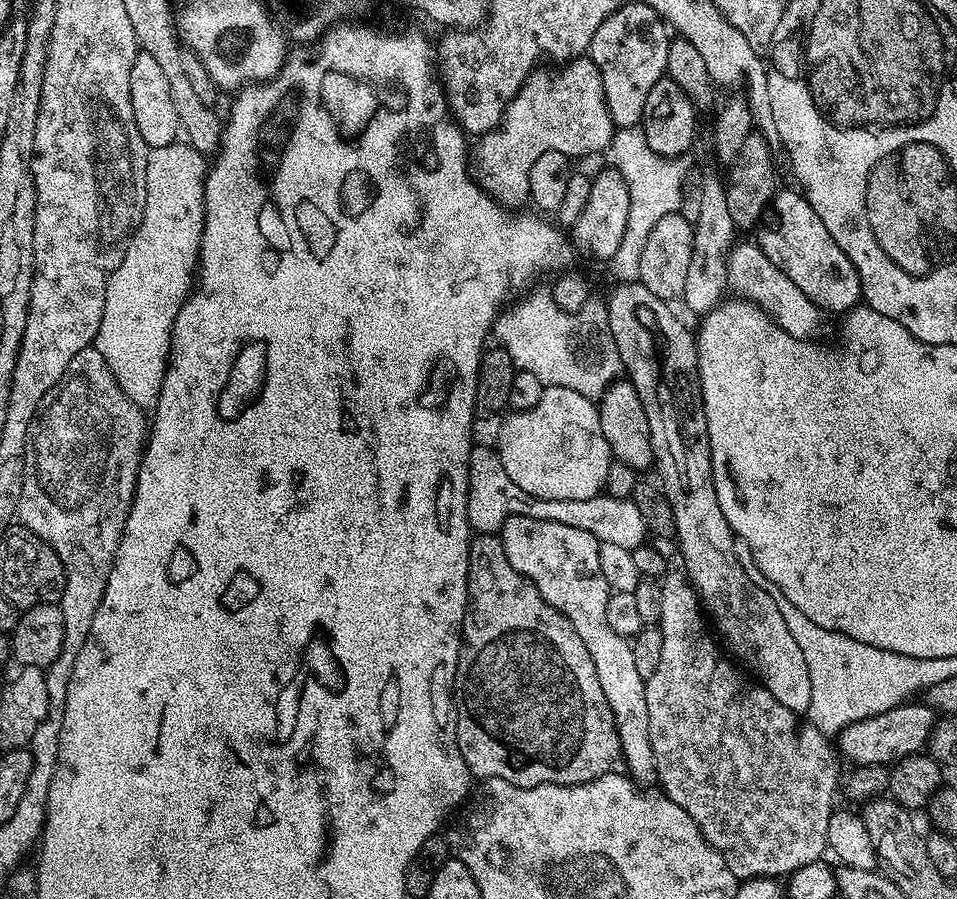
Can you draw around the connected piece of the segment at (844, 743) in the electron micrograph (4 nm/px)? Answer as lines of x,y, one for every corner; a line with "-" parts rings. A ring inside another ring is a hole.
900,702
882,714
874,714
862,722
854,722
850,726
846,726
838,737
838,743
840,743
838,752
843,759
845,756
846,759
853,760
853,765
856,766
865,764
891,766
902,758
917,755
927,745
932,728
935,727
937,721
937,713
933,712
927,704
-
859,732
864,732
860,736
860,752
855,748
855,736

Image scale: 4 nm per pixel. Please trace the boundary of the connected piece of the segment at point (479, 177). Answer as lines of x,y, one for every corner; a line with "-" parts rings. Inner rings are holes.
577,58
567,61
551,76
548,72
533,71
532,75
518,90
518,94
508,103
504,117
496,128
483,133
474,144
474,176
481,188
489,192
499,204
509,210
520,210
529,203
530,166
538,162
538,157
546,150
558,150
570,158
592,156
614,140
614,125
608,113
608,103
604,97
602,78
596,63
591,58

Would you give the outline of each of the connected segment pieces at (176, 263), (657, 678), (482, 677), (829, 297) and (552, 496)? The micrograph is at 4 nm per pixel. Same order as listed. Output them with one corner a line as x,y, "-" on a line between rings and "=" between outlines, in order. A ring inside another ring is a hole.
177,142
149,151
144,217
128,241
132,252
126,250
122,262
117,266
120,272
114,269
108,275
112,281
112,288
106,288
108,316
102,314
94,347
98,354
102,354
102,358
106,358
106,366
110,374
114,374
118,386
122,386
126,398
133,400
142,410
151,409
160,397
172,355
172,327
178,318
178,310
182,310
194,288
194,277
200,263
200,239
204,229
205,175
205,157
187,142
=
669,570
664,573
660,584
660,661
656,664
652,676
647,677
644,689
646,690
646,714
650,714
650,746
654,750
654,762
656,763
656,780
661,784
663,795
669,796
675,804
682,806
690,818
700,827
701,834
706,842
730,866
737,881
759,880
761,878
787,878
793,872
797,872
802,866
810,866
825,855
828,847
826,838
826,826
830,826
830,818
834,811
832,799
836,796
836,779
840,776
840,768
836,765
837,753
830,745
829,737
823,736
813,724
798,718
795,712
791,712
782,703
770,694
770,690
750,678
747,680
726,657
720,656
721,645
712,641
708,633
705,613
695,588
688,580
688,575
683,570
=
496,534
473,535
468,546
468,611
464,613
454,699
458,750
473,777
502,778
519,788
533,788
543,784
585,784
611,772
620,772
624,768
622,742
618,738
614,714
610,710
610,702
606,702
606,694
602,694
602,685
598,683
598,670
594,670
594,658
590,658
590,650
586,650
582,638
578,638
578,630
574,630
566,617
542,598
534,582
530,582
522,574
518,574
514,566
510,566
504,544
=
795,187
783,188
773,195
772,203
759,225
761,250
770,262
774,262
774,266
778,266
778,270
782,270
782,274
786,274
786,278
790,278
790,282
794,282
794,286
798,286
798,290
802,290
802,294
806,294
806,298
816,303
817,308
825,313
851,312
862,300
856,267
850,258
846,258
842,246
830,238
830,230
826,230
822,218
818,218
803,191
=
545,388
542,398
538,402
538,406
527,408
525,412
513,411
512,416
505,415
503,417
504,425
500,428
500,445
498,451
500,453
500,461
502,466
506,466
506,474
510,474
510,482
514,482
514,486
518,486
522,490
526,490
526,494
530,494
535,500
561,500
562,498
590,498
591,496
601,495
604,479
608,476
608,467
614,464
614,457
610,446
606,442
606,434
602,434
602,422
600,421
599,407
593,401
587,400
582,394
578,394
574,390
566,390
565,388

